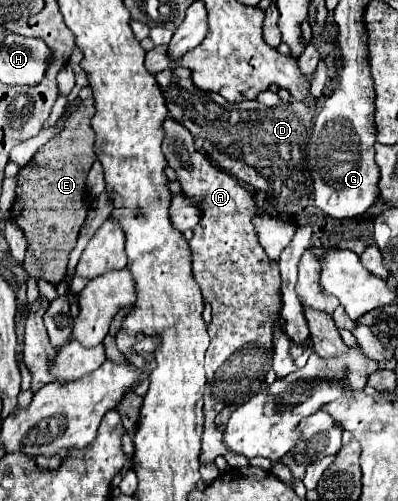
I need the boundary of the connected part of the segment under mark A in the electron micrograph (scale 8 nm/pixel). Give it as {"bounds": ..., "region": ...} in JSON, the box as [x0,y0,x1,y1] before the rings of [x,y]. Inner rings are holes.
{"bounds":[161,117,285,467],"region":[[[165,117],[161,125],[165,131],[163,153],[167,165],[175,169],[181,193],[201,209],[201,219],[193,227],[193,237],[189,241],[191,265],[193,279],[199,283],[203,299],[213,307],[213,319],[207,325],[211,345],[205,357],[205,425],[199,461],[207,465],[223,455],[231,467],[247,467],[249,461],[245,461],[245,457],[237,457],[235,453],[229,453],[229,449],[219,447],[221,433],[215,427],[215,417],[223,407],[241,405],[241,401],[247,401],[263,389],[263,379],[271,369],[273,331],[275,327],[285,327],[285,319],[281,317],[283,299],[279,263],[271,261],[259,243],[253,225],[257,207],[251,193],[229,177],[229,173],[213,167],[195,149],[193,135],[179,121]]]}

